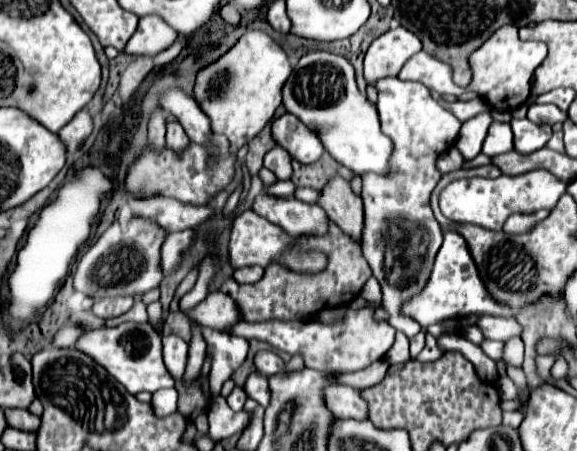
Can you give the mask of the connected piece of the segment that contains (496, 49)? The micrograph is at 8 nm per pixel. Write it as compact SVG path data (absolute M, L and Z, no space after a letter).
M503 26L471 54L469 62L473 70L473 80L469 84L469 90L487 98L487 102L497 110L515 110L527 100L531 92L533 70L543 62L547 53L548 47L545 43L521 42L517 38L515 26Z

